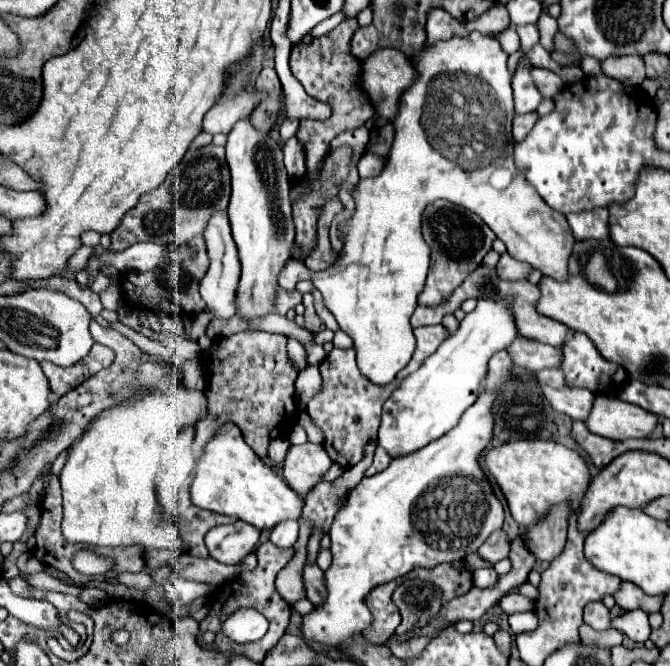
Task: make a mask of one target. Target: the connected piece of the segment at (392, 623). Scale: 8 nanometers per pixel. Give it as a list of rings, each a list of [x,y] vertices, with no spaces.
[[[388,581],[388,583],[382,583],[378,587],[374,587],[368,595],[366,595],[366,605],[368,609],[372,609],[372,625],[366,627],[362,631],[362,635],[370,641],[370,643],[376,643],[376,645],[382,645],[386,643],[396,627],[400,625],[400,613],[396,609],[396,605],[392,603],[392,593],[396,589],[396,581]]]

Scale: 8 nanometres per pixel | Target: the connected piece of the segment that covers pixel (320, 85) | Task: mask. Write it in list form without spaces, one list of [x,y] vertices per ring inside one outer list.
[[[346,19],[338,27],[332,29],[328,35],[320,39],[312,39],[310,45],[306,43],[296,43],[290,53],[290,71],[292,75],[302,83],[306,93],[322,103],[328,103],[332,107],[332,115],[326,121],[312,121],[312,119],[302,119],[300,121],[300,131],[298,139],[306,147],[306,165],[308,169],[320,167],[322,159],[326,157],[330,149],[330,141],[340,135],[342,131],[356,129],[364,125],[372,115],[374,107],[366,95],[366,91],[360,87],[360,63],[354,59],[350,51],[350,39],[358,31],[358,21],[356,19]]]

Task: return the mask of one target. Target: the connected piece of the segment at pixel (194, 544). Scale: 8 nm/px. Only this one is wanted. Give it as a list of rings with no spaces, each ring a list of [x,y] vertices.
[[[188,487],[180,489],[180,497],[178,497],[178,517],[182,517],[182,539],[184,539],[184,553],[194,555],[194,557],[208,557],[208,549],[204,545],[204,535],[216,527],[216,525],[224,525],[224,523],[234,523],[236,519],[226,517],[226,515],[218,515],[212,511],[204,511],[198,509],[192,501],[190,501],[190,493]]]

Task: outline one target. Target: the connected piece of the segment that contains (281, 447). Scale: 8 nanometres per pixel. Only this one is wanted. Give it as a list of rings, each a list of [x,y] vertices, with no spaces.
[[[274,439],[274,441],[270,443],[270,447],[268,447],[268,457],[270,457],[272,461],[276,461],[276,463],[282,463],[284,457],[286,457],[288,447],[290,447],[290,443],[288,443],[286,439]]]

